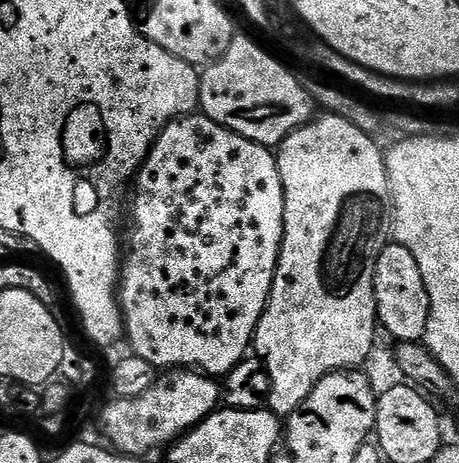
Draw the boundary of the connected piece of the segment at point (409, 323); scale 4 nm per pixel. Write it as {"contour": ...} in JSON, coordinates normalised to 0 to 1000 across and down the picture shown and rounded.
{"contour":[[[861,523],[837,529],[815,583],[815,635],[824,700],[834,715],[839,708],[863,739],[904,743],[922,737],[937,687],[937,644],[928,635],[928,609],[919,609],[919,583],[885,531]]]}

